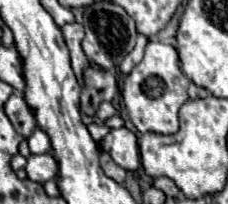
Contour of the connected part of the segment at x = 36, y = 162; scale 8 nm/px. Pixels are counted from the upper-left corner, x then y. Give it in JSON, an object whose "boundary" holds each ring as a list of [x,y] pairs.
{"boundary":[[[40,154],[40,156],[30,156],[26,164],[26,174],[30,180],[44,184],[46,180],[54,180],[58,174],[58,164],[52,154]]]}

